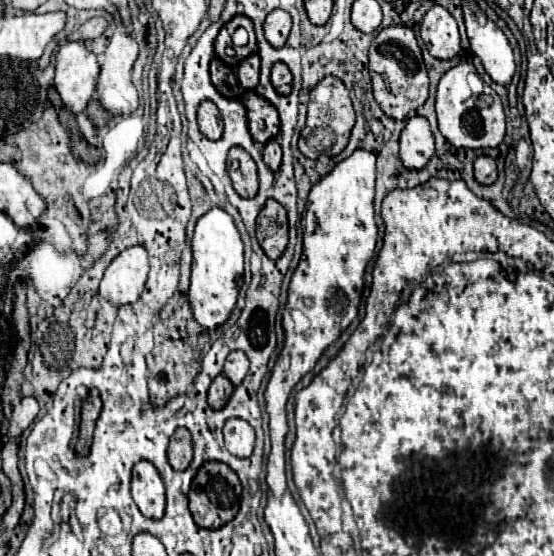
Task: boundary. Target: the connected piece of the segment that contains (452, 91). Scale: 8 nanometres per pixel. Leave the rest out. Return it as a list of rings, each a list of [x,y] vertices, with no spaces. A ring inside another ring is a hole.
[[[461,63],[449,69],[439,85],[437,85],[437,119],[441,135],[457,149],[493,149],[503,143],[505,137],[505,113],[499,95],[483,83],[481,95],[473,95],[469,91],[468,79],[471,73],[477,76],[475,67],[471,63]]]

